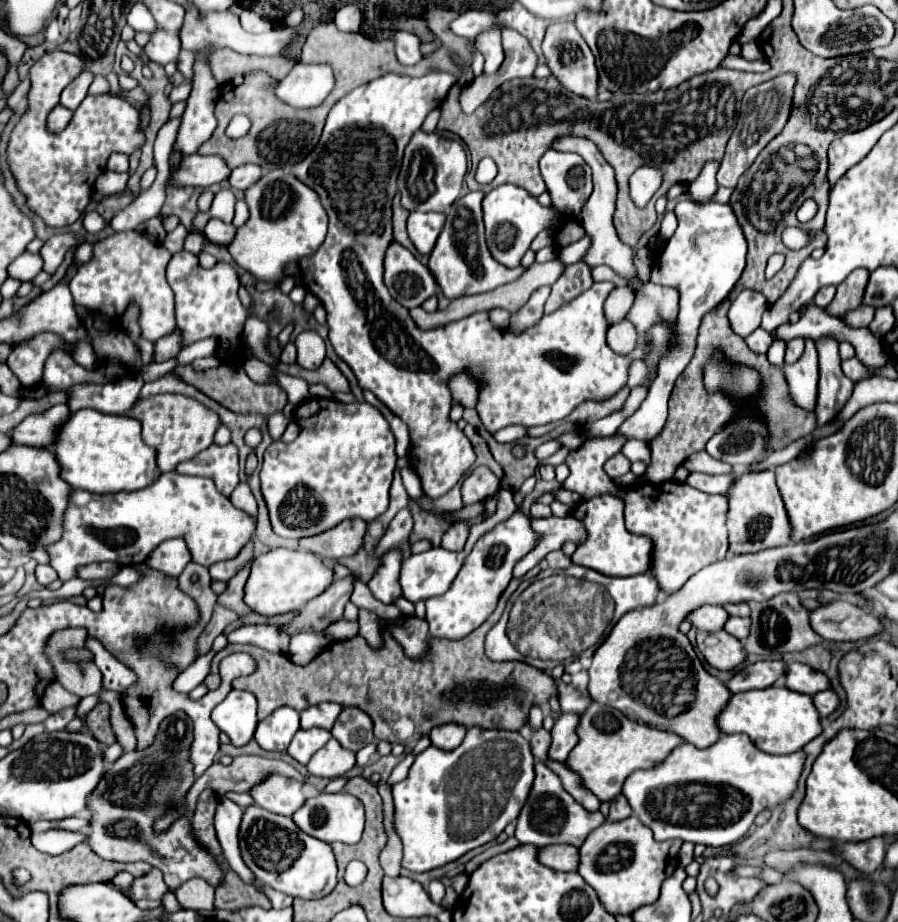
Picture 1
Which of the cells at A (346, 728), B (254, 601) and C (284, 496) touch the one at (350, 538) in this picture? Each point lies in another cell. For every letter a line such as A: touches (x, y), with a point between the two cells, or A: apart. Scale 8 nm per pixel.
A: apart
B: touches (312, 553)
C: touches (334, 526)

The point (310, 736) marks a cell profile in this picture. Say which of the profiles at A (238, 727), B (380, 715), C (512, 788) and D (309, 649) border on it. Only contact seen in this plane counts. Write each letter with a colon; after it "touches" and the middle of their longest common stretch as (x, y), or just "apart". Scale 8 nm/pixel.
A: apart
B: apart
C: apart
D: apart

